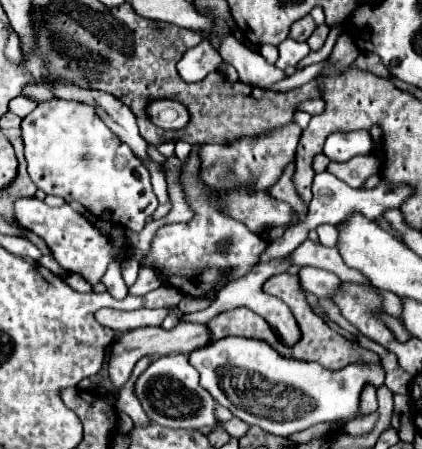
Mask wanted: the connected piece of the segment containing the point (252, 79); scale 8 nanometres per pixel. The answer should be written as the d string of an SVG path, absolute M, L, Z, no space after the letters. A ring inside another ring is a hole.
M232 34L222 40L220 56L238 70L238 76L240 76L238 82L244 82L244 84L250 84L256 88L266 88L266 86L286 78L280 68L270 66L260 56L260 52L250 50L242 42L238 42Z

